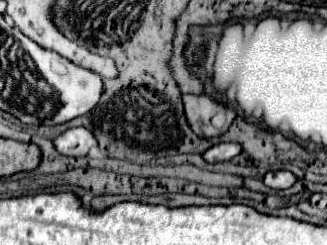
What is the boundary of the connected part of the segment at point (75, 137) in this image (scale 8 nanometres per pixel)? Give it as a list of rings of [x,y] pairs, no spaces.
[[[83,127],[67,129],[55,139],[55,149],[67,157],[87,157],[93,147],[97,147],[97,139]]]

